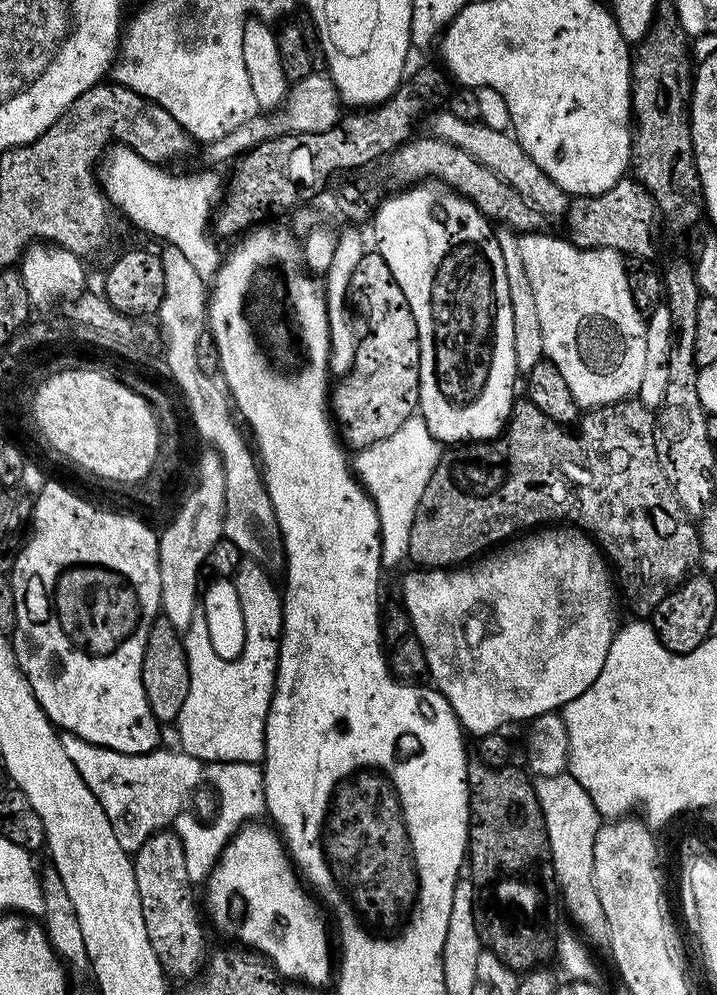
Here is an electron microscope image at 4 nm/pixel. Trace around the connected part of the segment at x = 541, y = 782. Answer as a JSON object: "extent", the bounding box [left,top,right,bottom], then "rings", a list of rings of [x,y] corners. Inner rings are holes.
{"extent":[535,774,610,949],"rings":[[[570,774],[542,776],[535,781],[538,802],[546,818],[546,834],[552,851],[551,866],[558,892],[564,895],[568,916],[573,920],[579,935],[593,949],[610,949],[610,926],[602,902],[598,902],[598,886],[594,886],[594,840],[600,829],[602,817],[590,802],[590,794]]]}

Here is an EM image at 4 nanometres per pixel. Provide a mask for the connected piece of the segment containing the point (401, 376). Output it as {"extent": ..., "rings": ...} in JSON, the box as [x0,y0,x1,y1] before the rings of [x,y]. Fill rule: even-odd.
{"extent":[330,251,420,450],"rings":[[[365,251],[354,272],[354,284],[368,291],[368,320],[372,325],[356,345],[352,369],[337,383],[337,388],[335,385],[331,389],[330,412],[339,425],[343,443],[359,450],[390,438],[419,409],[420,343],[410,302],[406,302],[406,294],[402,294],[380,253]]]}

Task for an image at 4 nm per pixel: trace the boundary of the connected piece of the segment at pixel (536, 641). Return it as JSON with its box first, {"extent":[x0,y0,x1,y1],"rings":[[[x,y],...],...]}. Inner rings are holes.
{"extent":[402,526,616,734],"rings":[[[544,526],[531,534],[521,535],[511,542],[497,547],[491,554],[477,559],[471,566],[457,566],[447,570],[429,568],[412,571],[416,572],[410,573],[404,580],[402,606],[408,611],[408,623],[414,633],[414,639],[420,643],[426,654],[431,683],[436,691],[441,692],[448,700],[448,705],[454,710],[456,719],[460,721],[461,729],[467,730],[469,733],[472,731],[478,732],[477,734],[485,734],[503,729],[503,724],[510,723],[512,716],[531,718],[563,709],[564,705],[574,698],[578,698],[578,694],[586,691],[594,682],[594,678],[598,678],[598,674],[602,674],[602,666],[606,662],[606,654],[610,654],[610,642],[614,635],[612,623],[616,620],[616,600],[612,597],[614,576],[610,571],[609,561],[600,551],[600,545],[588,533],[581,532],[579,528]]]}

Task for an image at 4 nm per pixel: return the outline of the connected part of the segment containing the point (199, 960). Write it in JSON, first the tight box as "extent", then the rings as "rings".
{"extent":[132,830,206,976],"rings":[[[172,830],[154,832],[142,842],[142,846],[134,854],[132,862],[134,882],[138,886],[138,902],[142,902],[142,914],[146,918],[146,934],[150,938],[150,946],[154,946],[154,954],[160,959],[165,973],[172,976],[192,976],[206,964],[204,952],[204,928],[200,925],[202,912],[196,909],[196,896],[192,893],[194,884],[187,877],[186,854],[183,853],[183,842]]]}

